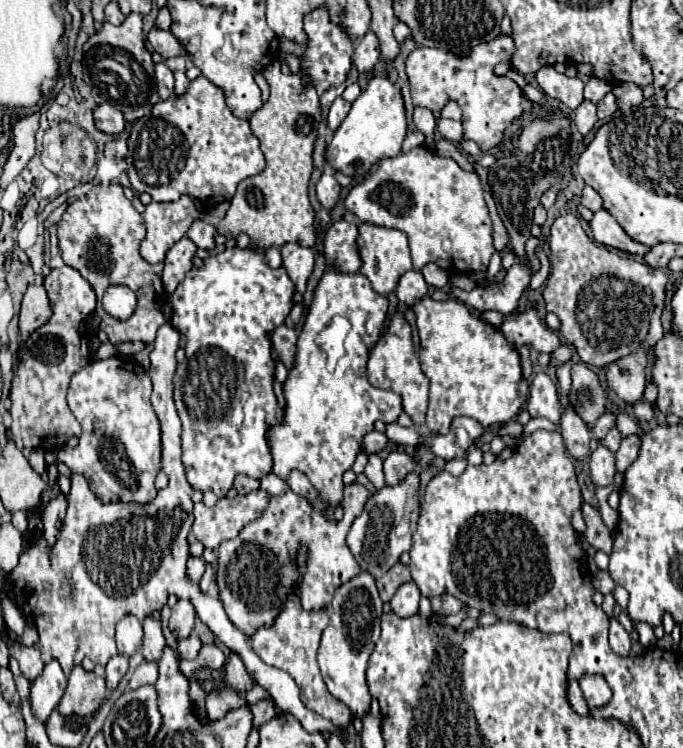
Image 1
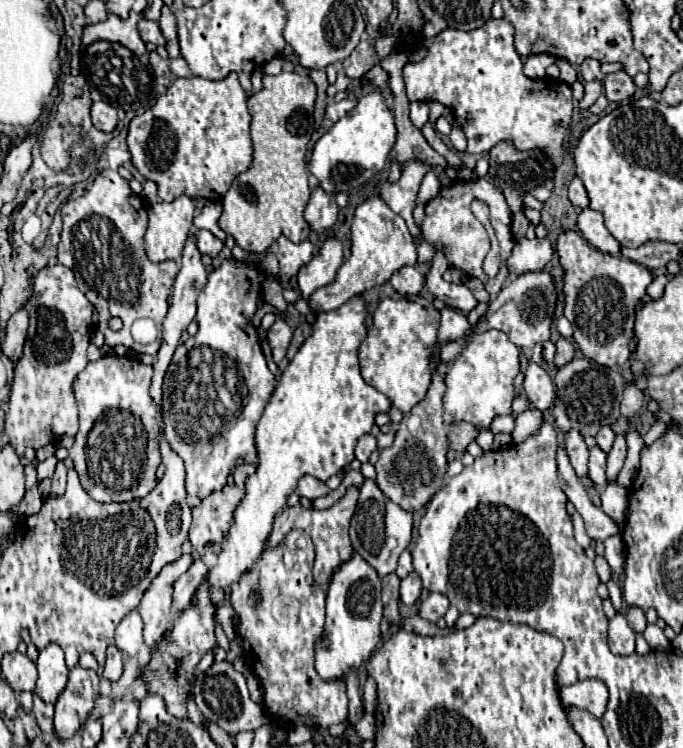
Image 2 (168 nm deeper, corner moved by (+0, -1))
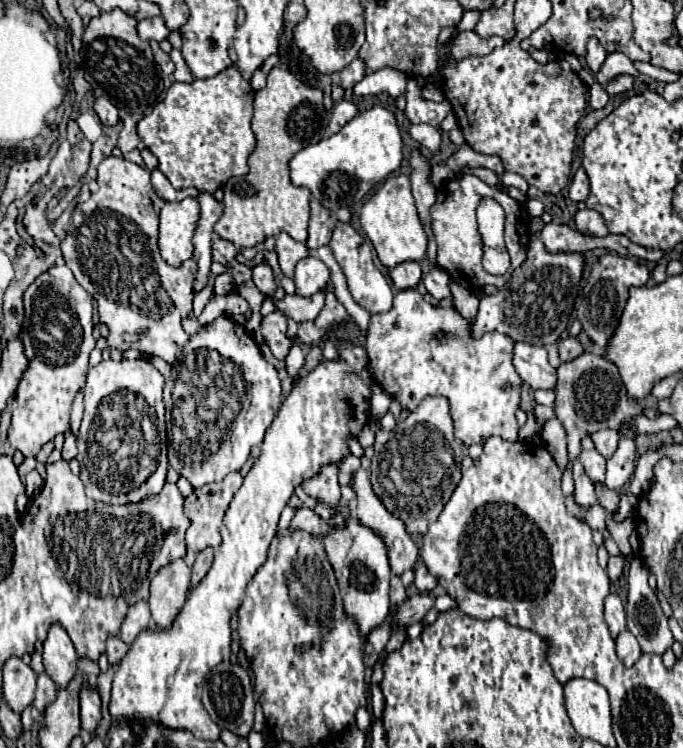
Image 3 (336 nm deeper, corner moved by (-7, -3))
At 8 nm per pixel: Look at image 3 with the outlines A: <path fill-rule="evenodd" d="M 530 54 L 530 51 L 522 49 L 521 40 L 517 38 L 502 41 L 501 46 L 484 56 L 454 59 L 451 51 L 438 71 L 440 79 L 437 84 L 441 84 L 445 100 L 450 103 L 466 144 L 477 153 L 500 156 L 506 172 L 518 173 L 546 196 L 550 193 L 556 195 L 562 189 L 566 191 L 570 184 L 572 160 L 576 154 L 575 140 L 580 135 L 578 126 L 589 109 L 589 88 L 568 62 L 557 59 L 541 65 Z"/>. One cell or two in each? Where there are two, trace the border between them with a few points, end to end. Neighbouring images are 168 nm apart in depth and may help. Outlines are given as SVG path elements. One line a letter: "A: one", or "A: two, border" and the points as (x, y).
A: one

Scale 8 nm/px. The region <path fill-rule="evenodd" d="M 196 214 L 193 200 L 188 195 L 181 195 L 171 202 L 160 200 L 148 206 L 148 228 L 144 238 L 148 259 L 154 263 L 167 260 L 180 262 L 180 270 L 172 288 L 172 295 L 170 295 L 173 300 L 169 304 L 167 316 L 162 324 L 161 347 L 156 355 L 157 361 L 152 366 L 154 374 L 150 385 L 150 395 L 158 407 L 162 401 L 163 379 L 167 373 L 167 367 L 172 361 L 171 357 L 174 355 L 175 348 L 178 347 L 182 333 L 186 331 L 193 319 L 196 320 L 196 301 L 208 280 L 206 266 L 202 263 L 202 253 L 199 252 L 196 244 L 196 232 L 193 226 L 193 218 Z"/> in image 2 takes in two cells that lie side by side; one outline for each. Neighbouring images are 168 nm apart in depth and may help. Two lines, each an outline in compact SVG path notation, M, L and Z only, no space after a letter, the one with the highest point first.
M181 195L174 201L160 200L148 206L148 228L145 233L144 243L148 259L154 263L167 260L182 260L182 252L189 232L194 230L193 218L197 212L191 197Z
M193 230L189 232L187 236L186 243L184 244L182 252L182 260L180 262L180 270L175 279L174 286L172 288L172 295L170 295L171 303L169 304L168 313L165 317L165 320L162 324L162 342L159 352L156 355L156 363L152 366L154 369L154 374L152 378L152 383L150 385L150 395L158 407L161 405L162 396L163 396L163 379L165 373L167 373L167 367L171 363L171 357L173 357L173 352L178 347L179 338L182 336L182 333L186 331L187 326L191 321L196 320L196 301L199 298L200 291L204 289L207 280L208 273L205 270L206 266L202 263L202 253L199 252L199 249L196 244L196 232Z

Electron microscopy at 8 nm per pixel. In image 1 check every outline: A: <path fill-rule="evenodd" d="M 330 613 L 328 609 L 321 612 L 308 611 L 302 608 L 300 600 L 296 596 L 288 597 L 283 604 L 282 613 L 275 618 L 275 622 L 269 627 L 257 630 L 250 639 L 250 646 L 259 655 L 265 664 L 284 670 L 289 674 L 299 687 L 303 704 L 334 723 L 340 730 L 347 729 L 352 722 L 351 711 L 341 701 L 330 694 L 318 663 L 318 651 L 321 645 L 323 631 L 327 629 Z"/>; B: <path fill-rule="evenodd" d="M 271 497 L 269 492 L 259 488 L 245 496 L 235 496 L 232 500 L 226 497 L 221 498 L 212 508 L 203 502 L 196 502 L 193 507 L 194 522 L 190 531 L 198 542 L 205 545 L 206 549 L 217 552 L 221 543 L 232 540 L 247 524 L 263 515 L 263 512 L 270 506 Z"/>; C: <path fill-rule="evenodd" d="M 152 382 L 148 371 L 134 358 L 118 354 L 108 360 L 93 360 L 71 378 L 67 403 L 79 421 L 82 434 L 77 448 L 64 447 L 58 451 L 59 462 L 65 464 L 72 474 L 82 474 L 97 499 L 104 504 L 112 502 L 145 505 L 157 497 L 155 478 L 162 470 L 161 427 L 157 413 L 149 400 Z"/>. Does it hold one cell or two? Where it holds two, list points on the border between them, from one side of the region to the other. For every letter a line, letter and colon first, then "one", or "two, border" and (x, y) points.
A: one
B: one
C: one

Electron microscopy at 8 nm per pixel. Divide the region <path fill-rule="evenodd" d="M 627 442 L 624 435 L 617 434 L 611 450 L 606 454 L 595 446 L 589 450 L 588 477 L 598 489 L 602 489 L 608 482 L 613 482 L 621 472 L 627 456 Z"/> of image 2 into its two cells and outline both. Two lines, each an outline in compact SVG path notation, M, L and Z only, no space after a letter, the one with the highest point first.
M617 434L611 450L607 454L606 481L613 482L621 472L627 456L627 442L624 435Z
M595 446L589 450L588 477L600 490L608 484L606 481L606 464L607 454L600 447Z

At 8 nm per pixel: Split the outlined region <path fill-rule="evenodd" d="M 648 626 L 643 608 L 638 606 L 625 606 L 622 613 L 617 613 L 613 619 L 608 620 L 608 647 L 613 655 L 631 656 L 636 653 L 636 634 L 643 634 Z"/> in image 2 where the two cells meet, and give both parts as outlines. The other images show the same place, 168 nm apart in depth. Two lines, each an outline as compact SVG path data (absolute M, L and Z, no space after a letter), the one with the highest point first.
M625 606L622 613L627 620L628 627L631 627L631 630L635 634L643 634L646 631L648 623L643 608L638 606Z
M623 613L608 620L608 647L613 655L627 657L636 653L636 634Z

